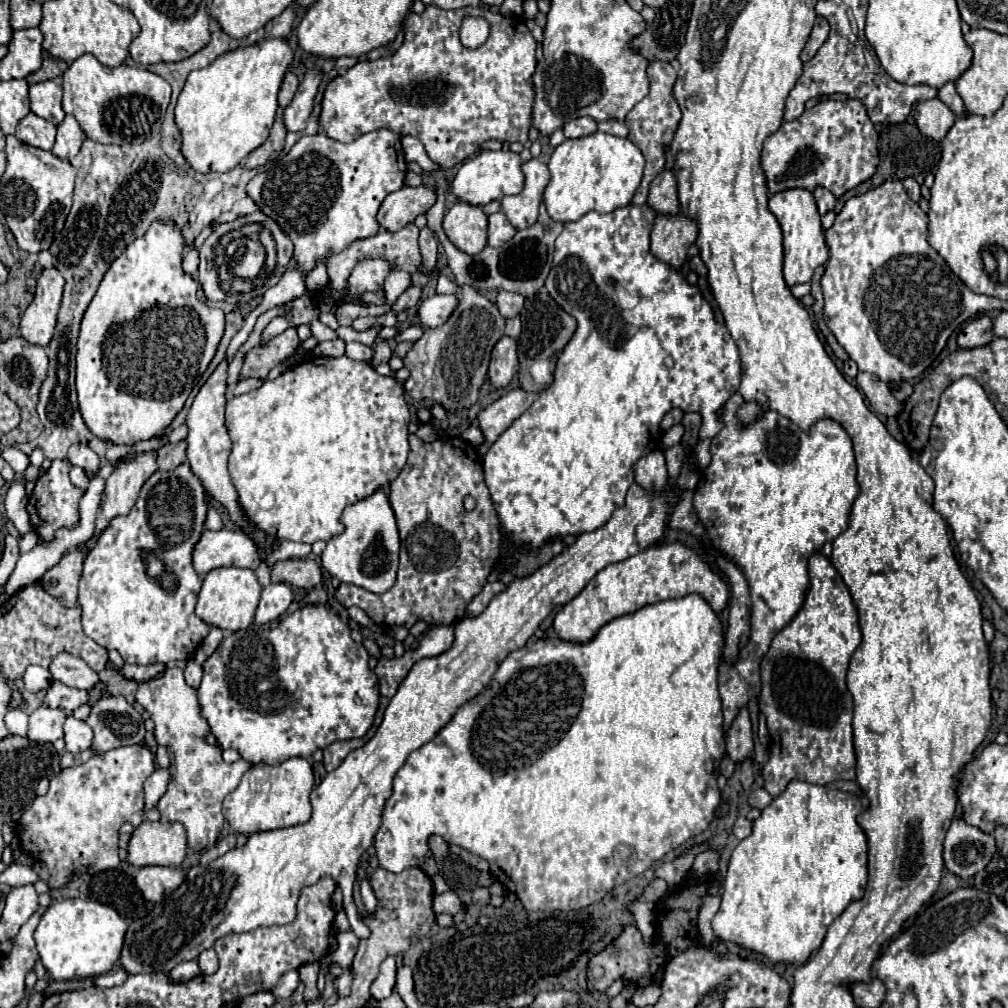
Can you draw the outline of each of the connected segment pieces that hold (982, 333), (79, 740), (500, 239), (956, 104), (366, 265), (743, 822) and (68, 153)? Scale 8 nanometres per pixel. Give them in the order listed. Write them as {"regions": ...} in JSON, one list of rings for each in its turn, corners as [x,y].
{"regions":[[[[978,316],[958,334],[960,348],[978,348],[986,346],[994,338],[992,334],[992,320],[988,316]]],[[[68,716],[64,722],[64,742],[66,742],[66,752],[78,754],[92,746],[92,728],[84,720]]],[[[502,212],[488,216],[488,244],[502,246],[516,234],[516,228],[506,220]]],[[[954,82],[944,84],[944,86],[938,90],[938,98],[940,98],[956,116],[968,114],[968,112],[966,112],[966,106],[964,106],[964,102],[962,102],[962,98],[960,98],[960,94],[956,92]]],[[[364,260],[358,262],[354,272],[348,278],[350,294],[344,298],[346,302],[358,302],[360,294],[366,290],[382,290],[386,276],[392,272],[392,266],[384,260]]],[[[745,817],[738,818],[734,824],[734,835],[737,839],[743,840],[752,832],[752,822]]],[[[66,116],[60,124],[58,124],[58,132],[56,132],[56,142],[52,146],[52,152],[58,156],[58,158],[74,158],[84,142],[86,134],[82,132],[80,124],[76,122],[76,118],[72,116]]]]}

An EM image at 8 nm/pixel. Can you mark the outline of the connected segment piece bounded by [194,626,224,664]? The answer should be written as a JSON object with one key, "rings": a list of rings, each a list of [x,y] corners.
{"rings":[[[212,626],[212,628],[210,628],[210,634],[208,634],[208,636],[200,642],[200,646],[196,648],[194,660],[196,660],[198,664],[204,664],[204,662],[208,660],[208,656],[216,650],[216,646],[222,642],[222,638],[224,638],[222,630],[220,630],[220,628],[216,628],[216,626]]]}

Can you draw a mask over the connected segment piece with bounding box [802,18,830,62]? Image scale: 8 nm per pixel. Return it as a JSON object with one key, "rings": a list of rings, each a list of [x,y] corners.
{"rings":[[[816,18],[816,24],[812,28],[812,34],[808,38],[808,44],[806,48],[802,50],[802,60],[808,62],[808,58],[812,58],[816,54],[816,50],[826,42],[828,38],[828,32],[830,32],[830,24],[826,18]]]}

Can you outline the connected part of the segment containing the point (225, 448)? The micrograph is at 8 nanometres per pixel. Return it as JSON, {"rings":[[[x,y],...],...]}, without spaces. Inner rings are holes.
{"rings":[[[224,358],[216,370],[212,372],[212,376],[204,382],[204,386],[200,388],[200,392],[196,394],[192,406],[190,406],[190,412],[188,412],[188,420],[186,420],[186,426],[188,426],[188,438],[186,438],[186,454],[188,454],[188,462],[190,462],[190,468],[192,472],[202,480],[202,484],[206,486],[208,494],[212,494],[214,500],[222,502],[224,508],[228,510],[230,514],[230,520],[236,522],[242,530],[246,532],[252,532],[254,534],[254,540],[264,548],[268,546],[268,538],[264,532],[256,530],[242,514],[238,502],[236,502],[236,490],[230,482],[230,476],[228,476],[228,456],[230,456],[230,438],[228,438],[228,432],[226,432],[226,426],[224,426],[224,406],[226,406],[226,378],[228,378],[228,360]]]}

